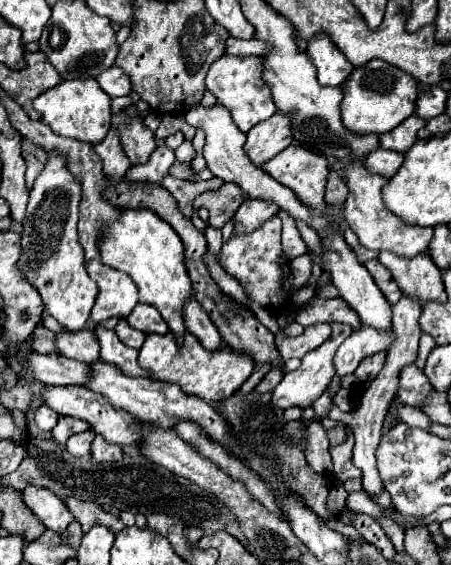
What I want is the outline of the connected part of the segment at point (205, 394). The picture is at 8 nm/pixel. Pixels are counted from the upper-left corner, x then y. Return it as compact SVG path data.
M171 332L167 334L147 334L145 344L139 350L139 366L151 374L151 378L159 382L179 384L181 390L189 396L197 396L205 402L221 402L227 396L233 396L241 384L251 376L255 364L249 356L235 354L227 346L223 346L217 352L207 352L199 340L191 334L185 336L183 346L179 348L175 344L175 336Z

